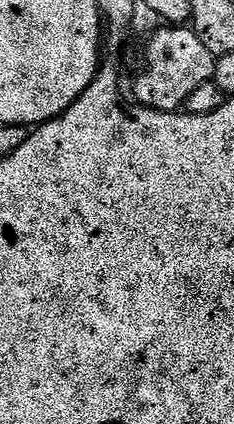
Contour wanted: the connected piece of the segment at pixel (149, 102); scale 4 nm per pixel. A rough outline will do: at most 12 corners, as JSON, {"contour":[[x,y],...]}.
{"contour":[[186,24],[150,38],[133,101],[181,111],[215,56]]}

